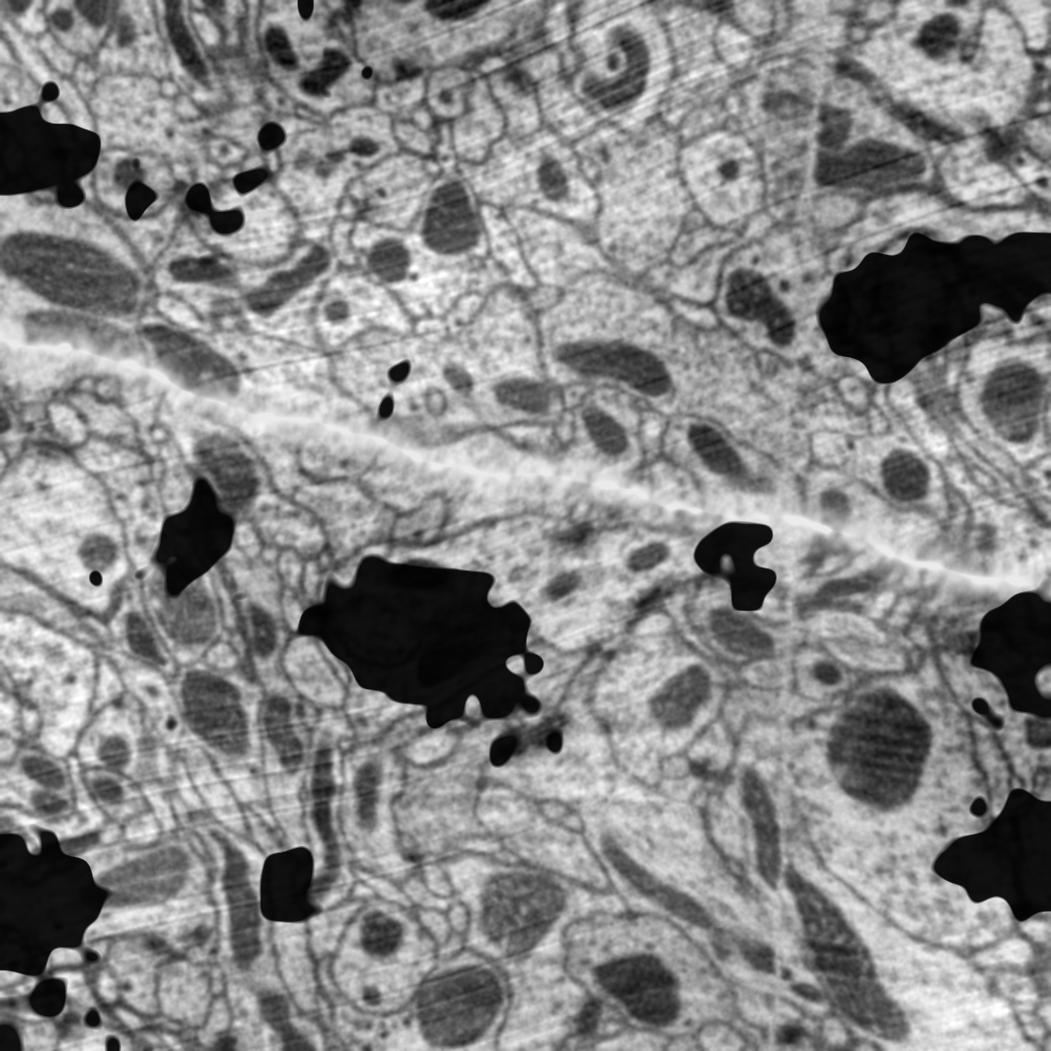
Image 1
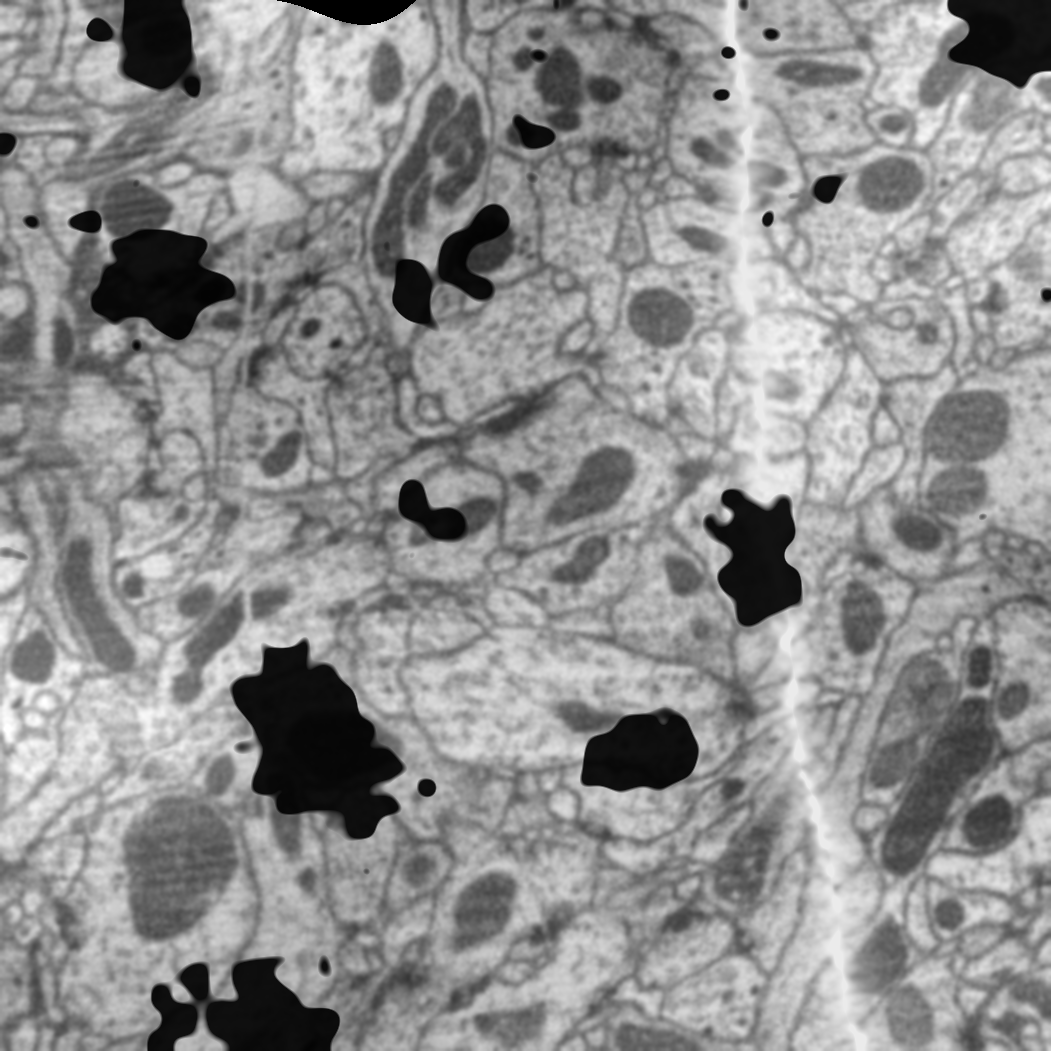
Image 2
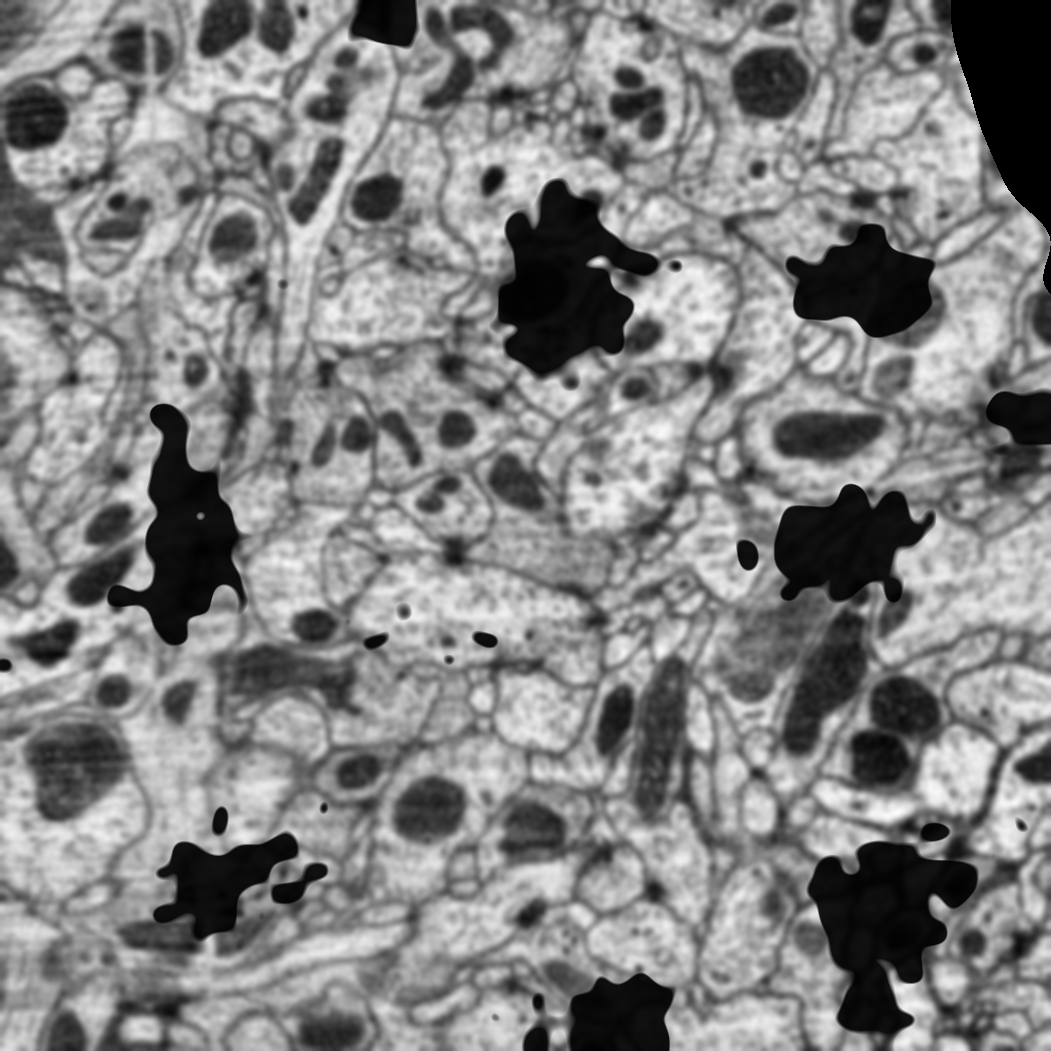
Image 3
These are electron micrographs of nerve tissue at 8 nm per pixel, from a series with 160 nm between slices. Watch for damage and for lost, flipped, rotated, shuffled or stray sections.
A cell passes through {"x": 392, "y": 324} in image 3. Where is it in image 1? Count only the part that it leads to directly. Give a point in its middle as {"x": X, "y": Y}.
{"x": 541, "y": 171}

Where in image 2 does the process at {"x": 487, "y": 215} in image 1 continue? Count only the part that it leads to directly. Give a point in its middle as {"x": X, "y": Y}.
{"x": 580, "y": 238}

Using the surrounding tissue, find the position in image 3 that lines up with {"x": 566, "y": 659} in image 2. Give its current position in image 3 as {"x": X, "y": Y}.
{"x": 452, "y": 572}

